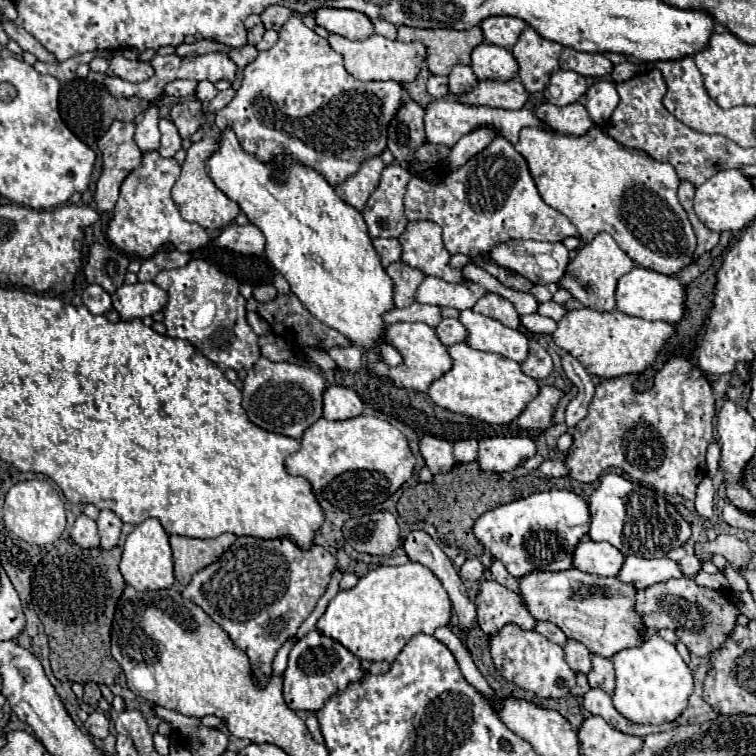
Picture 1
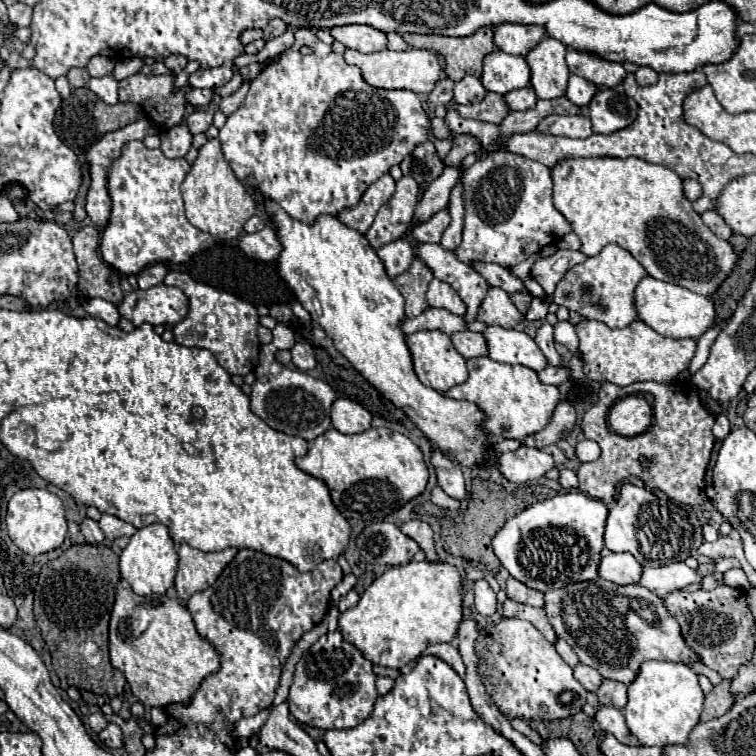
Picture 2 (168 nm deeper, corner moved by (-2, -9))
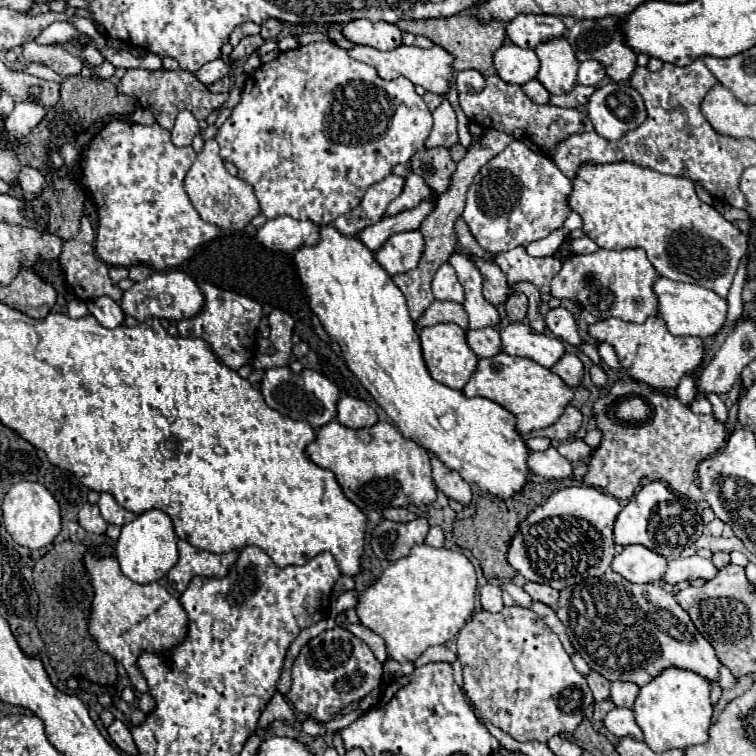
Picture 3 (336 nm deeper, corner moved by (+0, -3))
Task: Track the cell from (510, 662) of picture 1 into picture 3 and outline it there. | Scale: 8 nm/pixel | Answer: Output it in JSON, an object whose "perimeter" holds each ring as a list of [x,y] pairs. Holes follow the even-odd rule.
{"perimeter":[[[514,605],[504,607],[500,613],[478,611],[460,629],[456,645],[458,659],[464,669],[464,689],[468,699],[484,719],[500,727],[516,741],[548,741],[552,735],[574,731],[592,709],[594,697],[586,685],[584,675],[574,669],[568,653],[562,649],[558,635],[530,609]]]}

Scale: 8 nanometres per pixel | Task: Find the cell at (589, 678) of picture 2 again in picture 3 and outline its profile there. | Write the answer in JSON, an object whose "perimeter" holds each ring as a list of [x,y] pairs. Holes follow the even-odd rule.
{"perimeter":[[[590,671],[590,673],[586,675],[586,681],[588,681],[588,687],[592,689],[596,701],[608,699],[608,685],[610,685],[608,679],[604,679],[604,677],[602,677],[600,673],[596,673],[596,671]]]}

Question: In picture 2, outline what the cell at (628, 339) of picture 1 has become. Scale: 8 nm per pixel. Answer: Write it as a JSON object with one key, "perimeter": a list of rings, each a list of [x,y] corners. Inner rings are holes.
{"perimeter":[[[584,319],[576,325],[576,333],[580,339],[580,351],[584,361],[584,373],[594,381],[610,381],[620,387],[642,383],[642,381],[656,381],[656,383],[672,383],[676,377],[688,369],[696,341],[694,339],[668,339],[658,335],[652,327],[644,321],[634,321],[624,329],[610,329],[598,321]]]}

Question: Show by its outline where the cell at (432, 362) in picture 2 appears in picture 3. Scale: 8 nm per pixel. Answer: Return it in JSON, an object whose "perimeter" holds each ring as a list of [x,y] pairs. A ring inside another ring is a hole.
{"perimeter":[[[438,323],[434,327],[424,327],[420,331],[420,345],[422,345],[424,363],[426,363],[432,379],[436,379],[438,383],[442,383],[446,387],[452,387],[452,389],[462,389],[468,383],[472,371],[476,369],[478,357],[466,345],[464,329],[460,329],[454,323]]]}

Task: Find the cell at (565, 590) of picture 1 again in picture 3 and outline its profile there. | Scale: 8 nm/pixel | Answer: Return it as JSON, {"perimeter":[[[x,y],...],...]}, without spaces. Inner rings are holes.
{"perimeter":[[[608,569],[602,577],[562,589],[556,613],[566,627],[566,635],[570,637],[572,647],[594,671],[604,675],[608,681],[632,681],[636,685],[644,685],[666,667],[688,669],[712,681],[718,679],[720,661],[712,645],[696,631],[688,613],[676,603],[674,595],[664,591],[664,587],[658,583],[636,585]]]}

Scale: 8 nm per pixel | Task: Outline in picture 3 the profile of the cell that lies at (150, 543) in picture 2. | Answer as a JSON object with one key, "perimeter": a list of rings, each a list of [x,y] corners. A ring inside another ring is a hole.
{"perimeter":[[[152,509],[152,511],[138,515],[134,521],[130,521],[122,527],[122,533],[116,541],[114,551],[116,551],[116,559],[120,563],[122,573],[128,579],[132,579],[134,583],[146,585],[146,583],[162,579],[176,565],[176,561],[178,561],[176,543],[178,543],[178,537],[174,533],[170,517],[164,511]]]}

